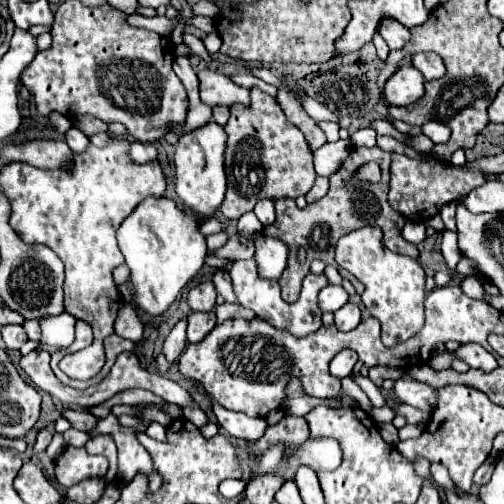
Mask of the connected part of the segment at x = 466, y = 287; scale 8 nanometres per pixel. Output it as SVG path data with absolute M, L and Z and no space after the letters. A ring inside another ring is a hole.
M466 277L460 281L460 289L472 299L484 299L484 287L476 277Z

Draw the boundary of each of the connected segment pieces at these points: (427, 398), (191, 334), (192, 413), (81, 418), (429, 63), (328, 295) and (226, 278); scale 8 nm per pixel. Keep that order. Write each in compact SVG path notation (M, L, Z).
M400 377L396 379L394 383L394 395L400 403L406 403L406 405L412 405L412 407L418 407L422 411L432 411L436 407L436 393L430 385L426 383L418 383L410 377Z
M214 311L210 313L190 313L188 315L188 341L190 343L200 343L216 325L216 315Z
M190 403L190 405L184 407L184 419L192 421L196 427L202 427L202 425L210 423L210 417L196 403Z
M66 409L64 411L64 417L72 423L72 427L84 431L86 435L90 435L94 431L96 423L100 421L100 419L96 419L92 413L88 413L84 409Z
M416 53L416 55L412 55L412 65L424 75L426 81L440 79L446 75L444 61L436 53Z
M328 285L318 295L318 307L322 311L332 311L334 313L336 309L340 309L346 303L348 303L348 293L340 285Z
M226 271L214 273L214 287L216 287L218 295L222 295L228 303L236 303L236 295L232 291L232 281L230 281L230 275Z

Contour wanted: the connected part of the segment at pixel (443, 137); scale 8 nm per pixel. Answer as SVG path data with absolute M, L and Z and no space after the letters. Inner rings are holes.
M430 121L430 123L422 125L422 133L424 133L424 135L428 135L428 137L438 145L438 143L446 143L446 141L448 141L450 129L448 129L444 123Z

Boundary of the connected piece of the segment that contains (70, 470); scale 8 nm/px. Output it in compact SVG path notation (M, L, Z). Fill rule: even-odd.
M66 447L56 459L56 479L64 487L74 487L90 477L104 477L106 471L108 459L102 455L88 455L84 447Z

